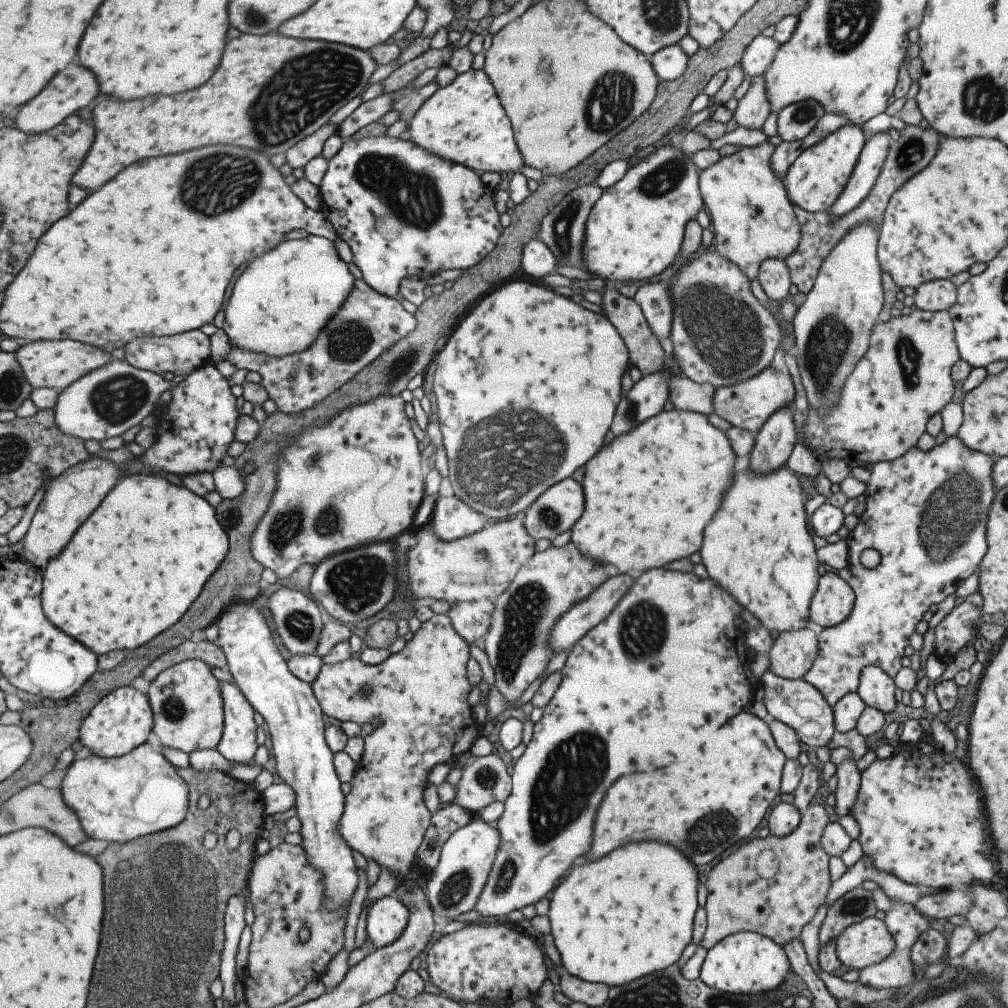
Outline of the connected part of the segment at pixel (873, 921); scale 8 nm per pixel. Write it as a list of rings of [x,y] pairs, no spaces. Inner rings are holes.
[[[874,917],[845,928],[834,940],[839,963],[855,971],[883,961],[893,948],[894,941],[885,924]]]

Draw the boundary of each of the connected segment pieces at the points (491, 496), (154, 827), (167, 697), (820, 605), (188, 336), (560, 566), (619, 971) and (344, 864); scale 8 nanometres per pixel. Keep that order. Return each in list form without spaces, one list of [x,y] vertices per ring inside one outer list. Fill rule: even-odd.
[[[513,280],[509,284],[501,284],[491,294],[480,298],[479,302],[459,320],[459,324],[451,331],[447,343],[437,350],[433,364],[427,374],[427,387],[435,395],[437,424],[442,435],[442,446],[445,448],[448,461],[448,480],[454,496],[460,499],[474,512],[481,513],[486,520],[506,520],[517,512],[524,512],[547,488],[555,485],[587,463],[602,448],[603,438],[610,430],[610,425],[621,396],[619,380],[629,363],[628,353],[624,348],[615,328],[599,313],[595,314],[577,306],[573,300],[557,296],[551,290],[525,282]]]
[[[146,743],[119,757],[99,757],[89,754],[87,758],[79,758],[71,762],[65,769],[65,776],[59,788],[63,804],[67,804],[67,808],[75,812],[83,832],[87,834],[87,839],[123,844],[123,842],[135,840],[136,836],[145,836],[143,850],[149,850],[149,852],[155,850],[157,834],[153,832],[173,828],[182,822],[188,808],[188,789],[176,769]]]
[[[188,659],[163,670],[146,691],[152,711],[152,731],[161,747],[184,754],[202,749],[216,749],[222,734],[222,701],[219,682],[203,662]]]
[[[833,572],[825,573],[810,599],[808,620],[821,626],[833,627],[850,616],[854,604],[854,595],[847,583]]]
[[[200,329],[178,333],[169,337],[145,336],[131,340],[123,346],[125,349],[124,361],[135,369],[163,374],[170,372],[173,375],[187,376],[198,367],[208,363],[210,356],[209,337]]]
[[[571,542],[562,548],[549,547],[543,552],[534,553],[529,561],[519,568],[508,588],[493,602],[490,626],[483,636],[483,651],[495,673],[495,688],[505,702],[515,704],[529,684],[546,668],[553,656],[553,652],[546,646],[546,641],[559,616],[579,600],[584,600],[596,587],[615,574],[616,571],[611,566],[603,567],[583,557]]]
[[[635,842],[635,844],[627,844],[623,848],[617,848],[613,852],[609,852],[607,856],[575,866],[569,870],[569,874],[553,888],[551,892],[551,900],[548,901],[547,918],[551,926],[551,936],[555,944],[555,948],[561,959],[561,969],[570,976],[579,978],[589,983],[600,983],[605,987],[619,987],[626,983],[638,980],[639,978],[661,972],[669,966],[676,965],[684,948],[692,942],[692,921],[694,920],[695,910],[697,910],[696,886],[698,877],[696,869],[691,862],[681,856],[675,848],[667,846],[667,844],[659,844],[659,842]]]
[[[233,602],[222,610],[213,625],[219,633],[216,646],[223,652],[225,670],[229,671],[235,687],[253,711],[259,713],[267,725],[276,774],[294,791],[296,818],[301,824],[300,846],[307,861],[323,874],[322,904],[328,911],[347,906],[358,878],[350,849],[338,834],[344,796],[334,772],[334,754],[325,743],[323,712],[310,686],[288,672],[267,620],[251,602]]]

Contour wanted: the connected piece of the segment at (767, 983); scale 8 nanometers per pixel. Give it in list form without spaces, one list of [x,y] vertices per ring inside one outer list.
[[[740,931],[719,940],[706,951],[698,980],[723,994],[763,994],[780,986],[789,968],[784,951],[775,942],[750,931]]]

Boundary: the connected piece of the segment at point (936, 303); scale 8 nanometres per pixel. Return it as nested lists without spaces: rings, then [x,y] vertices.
[[[936,279],[921,284],[912,297],[918,310],[947,311],[956,302],[956,288],[949,279]]]

